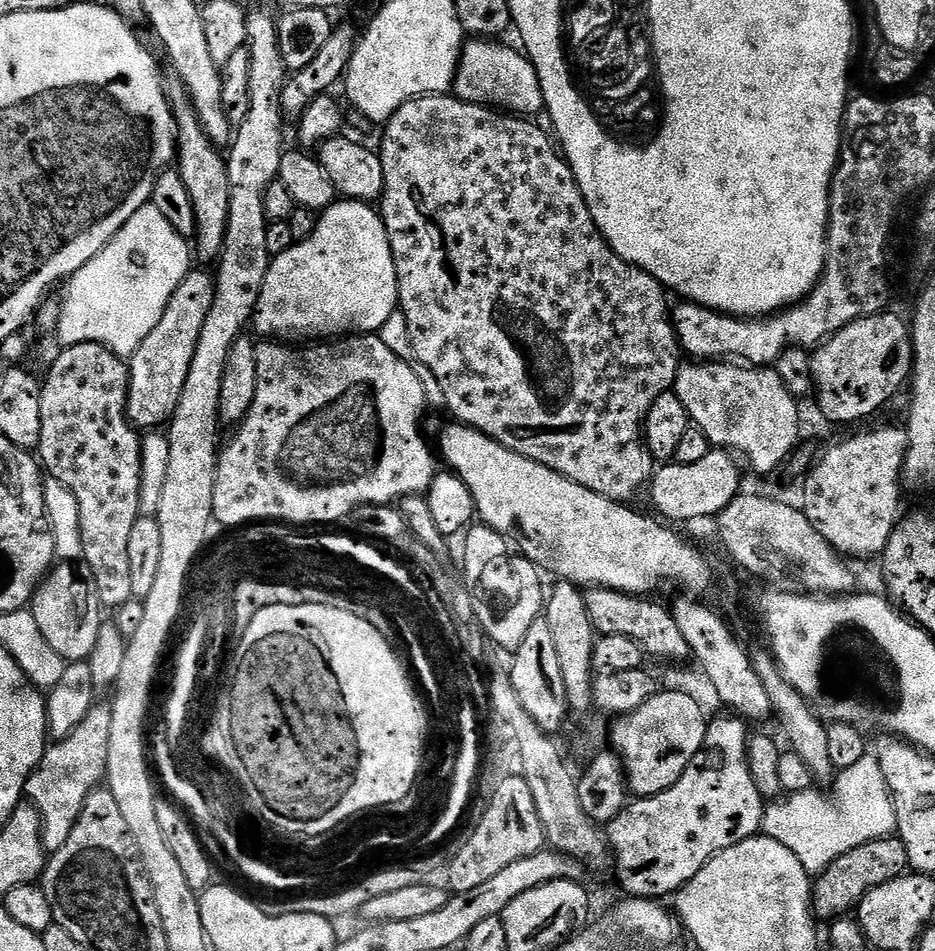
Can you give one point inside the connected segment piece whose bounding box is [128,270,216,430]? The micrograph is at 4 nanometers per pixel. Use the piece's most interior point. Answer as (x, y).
(157, 372)

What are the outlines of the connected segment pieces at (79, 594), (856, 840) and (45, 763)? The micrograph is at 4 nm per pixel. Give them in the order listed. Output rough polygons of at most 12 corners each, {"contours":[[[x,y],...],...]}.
{"contours":[[[57,563],[30,611],[65,662],[87,660],[102,605],[94,570]],[[874,754],[764,809],[809,874],[896,830]],[[111,707],[45,748],[26,796],[44,851],[66,846],[105,783]]]}

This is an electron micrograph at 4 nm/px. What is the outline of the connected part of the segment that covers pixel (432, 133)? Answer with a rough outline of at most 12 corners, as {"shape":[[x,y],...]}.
{"shape":[[383,125],[410,352],[617,502],[682,349],[553,137]]}

